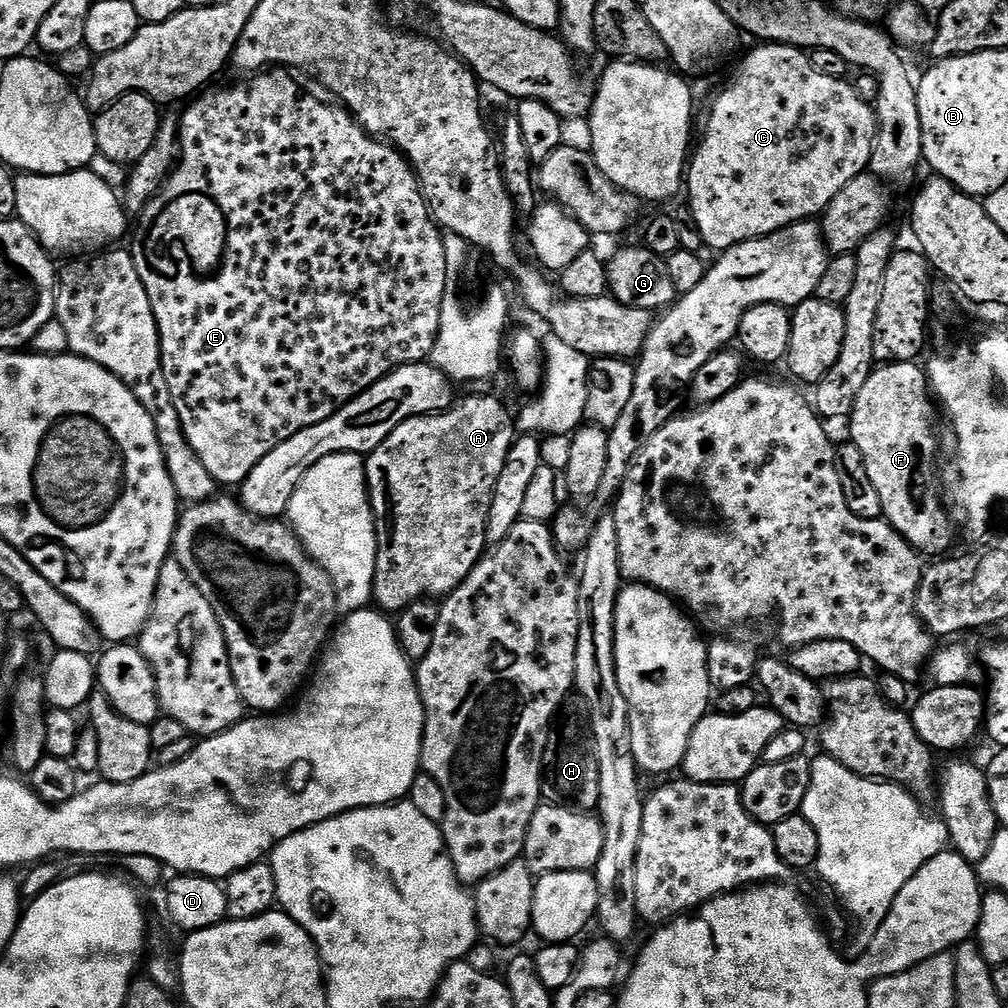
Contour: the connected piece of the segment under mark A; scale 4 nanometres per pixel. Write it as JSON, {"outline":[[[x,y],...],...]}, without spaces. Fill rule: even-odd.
{"outline":[[[468,396],[465,400],[457,399],[447,412],[435,414],[412,414],[401,419],[400,425],[391,432],[374,451],[367,453],[364,462],[364,473],[368,479],[368,500],[372,503],[372,516],[376,519],[376,565],[374,566],[374,586],[372,598],[375,607],[385,614],[399,614],[410,605],[425,598],[443,598],[455,590],[459,584],[474,570],[474,566],[486,551],[486,514],[490,514],[490,498],[494,498],[494,486],[498,482],[498,474],[502,474],[502,466],[506,462],[506,454],[510,454],[510,446],[518,435],[514,416],[500,400],[492,396]]]}

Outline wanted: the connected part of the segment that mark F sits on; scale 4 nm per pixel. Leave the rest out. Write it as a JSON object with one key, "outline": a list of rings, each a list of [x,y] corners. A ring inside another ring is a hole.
{"outline":[[[898,362],[873,367],[847,421],[850,442],[858,446],[866,474],[878,490],[878,498],[882,498],[883,519],[917,553],[932,556],[928,558],[947,553],[944,551],[952,544],[953,528],[938,495],[936,416],[925,369],[916,362]]]}

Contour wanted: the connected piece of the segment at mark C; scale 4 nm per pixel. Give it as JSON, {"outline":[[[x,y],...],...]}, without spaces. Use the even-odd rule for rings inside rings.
{"outline":[[[771,42],[761,43],[760,48],[753,52],[748,52],[744,56],[744,61],[740,64],[740,69],[736,72],[736,77],[721,90],[716,96],[716,101],[712,104],[712,109],[708,112],[708,121],[704,124],[704,137],[700,140],[700,145],[695,145],[690,156],[690,163],[686,168],[686,196],[688,192],[688,208],[690,219],[700,231],[700,239],[705,245],[708,244],[715,250],[727,250],[736,244],[741,244],[747,240],[757,240],[763,236],[774,234],[786,226],[796,224],[800,220],[810,220],[819,217],[827,208],[829,202],[838,194],[842,183],[840,176],[840,136],[848,132],[848,128],[856,128],[856,164],[857,169],[867,169],[872,153],[872,143],[876,137],[876,113],[873,105],[868,104],[859,96],[852,92],[848,96],[848,80],[844,78],[830,78],[826,74],[818,74],[812,65],[812,57],[807,51],[795,48],[793,44],[775,45]],[[848,100],[856,108],[848,108]]]}

